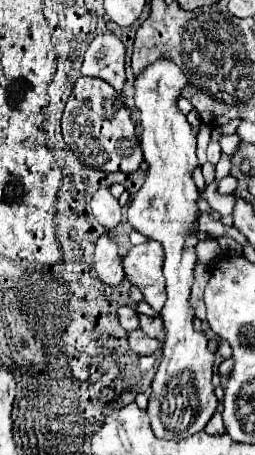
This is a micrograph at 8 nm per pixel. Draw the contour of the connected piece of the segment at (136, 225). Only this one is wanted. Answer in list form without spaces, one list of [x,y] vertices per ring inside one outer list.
[[[158,60],[148,66],[136,78],[136,108],[140,110],[142,126],[142,152],[150,164],[146,182],[134,194],[128,204],[128,222],[134,230],[150,240],[156,240],[164,248],[164,278],[168,300],[160,312],[164,320],[166,340],[164,354],[158,372],[152,382],[152,394],[148,402],[148,414],[152,430],[160,438],[188,438],[204,430],[206,422],[216,412],[218,400],[212,386],[214,354],[208,350],[208,338],[202,330],[194,328],[194,308],[190,304],[190,290],[194,284],[194,266],[198,262],[198,188],[192,180],[196,162],[196,134],[190,128],[186,116],[176,108],[186,76],[174,62]]]

